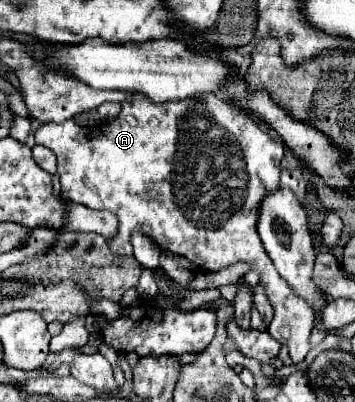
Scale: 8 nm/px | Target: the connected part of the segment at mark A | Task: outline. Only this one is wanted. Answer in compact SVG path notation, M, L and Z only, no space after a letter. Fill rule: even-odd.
M136 93L130 103L122 103L120 115L110 123L92 129L80 127L72 119L66 123L44 123L36 129L34 137L36 143L52 149L58 157L64 199L90 209L108 209L118 215L118 235L108 241L114 255L130 255L130 233L136 229L152 237L160 249L186 257L202 271L218 271L238 261L250 263L252 269L262 273L260 285L266 289L276 311L268 333L288 347L294 363L306 359L312 349L310 333L314 313L310 311L310 305L278 275L256 231L258 199L280 185L280 161L284 157L282 141L272 139L254 123L254 119L250 119L250 115L234 109L226 99L218 99L216 93L192 95L178 103L152 103L146 95Z

